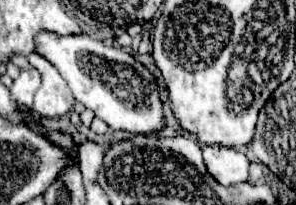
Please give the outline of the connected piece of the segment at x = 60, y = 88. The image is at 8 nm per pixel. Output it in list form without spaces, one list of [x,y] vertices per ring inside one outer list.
[[[31,53],[29,63],[41,73],[41,87],[35,95],[33,111],[37,111],[41,117],[67,115],[73,109],[75,99],[59,71],[45,57],[39,57],[39,53]]]

